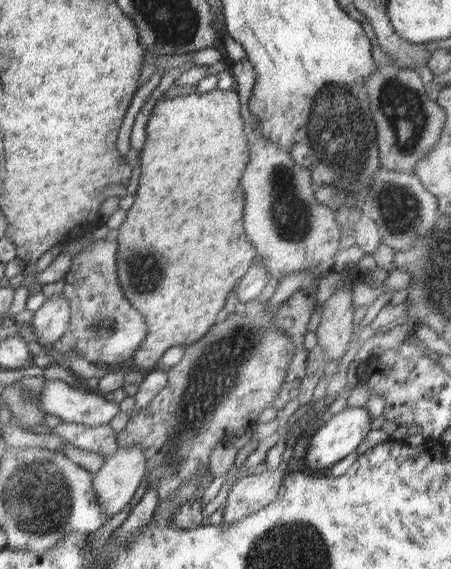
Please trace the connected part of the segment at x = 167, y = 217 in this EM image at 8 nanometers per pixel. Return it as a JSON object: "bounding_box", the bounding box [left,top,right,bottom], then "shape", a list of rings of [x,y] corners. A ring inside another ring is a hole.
{"bounding_box":[116,88,255,372],"shape":[[[217,88],[201,95],[163,96],[152,109],[145,130],[147,142],[141,150],[137,200],[127,212],[127,222],[118,228],[116,240],[119,285],[147,324],[147,336],[130,361],[143,372],[159,364],[161,356],[172,346],[189,345],[209,332],[229,292],[251,268],[255,256],[255,248],[251,248],[243,230],[245,194],[239,188],[239,178],[249,160],[249,146],[239,95]]]}

